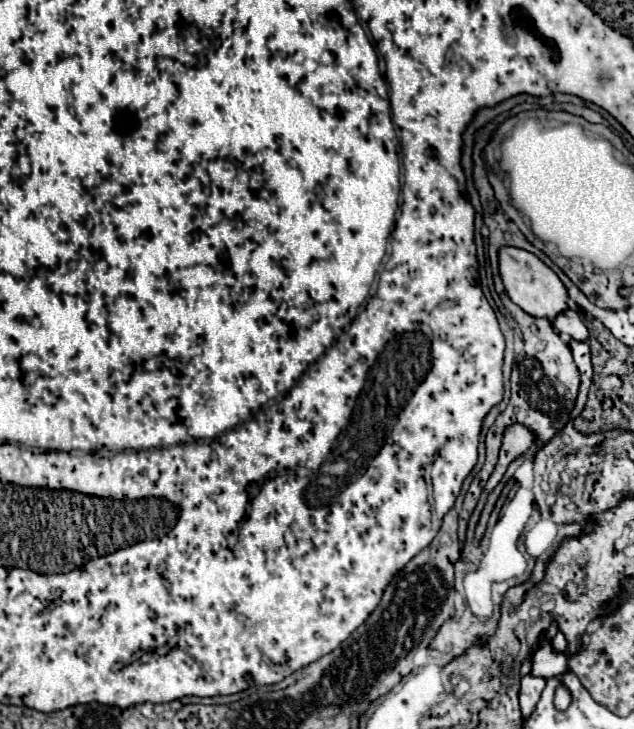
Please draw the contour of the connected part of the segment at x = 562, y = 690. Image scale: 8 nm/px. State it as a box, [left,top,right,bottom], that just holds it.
[556,685,572,711]

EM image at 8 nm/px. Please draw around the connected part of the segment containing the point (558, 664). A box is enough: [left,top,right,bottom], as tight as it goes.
[530,631,568,679]

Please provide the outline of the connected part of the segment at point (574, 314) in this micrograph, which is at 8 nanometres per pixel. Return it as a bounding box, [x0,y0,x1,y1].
[552,309,588,341]

